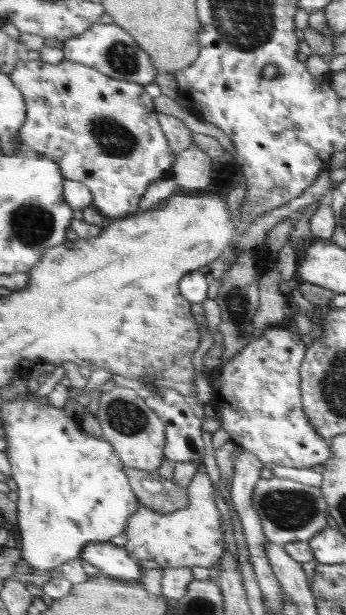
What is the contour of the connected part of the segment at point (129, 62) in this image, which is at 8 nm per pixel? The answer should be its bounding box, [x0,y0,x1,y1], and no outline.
[62,22,158,85]

